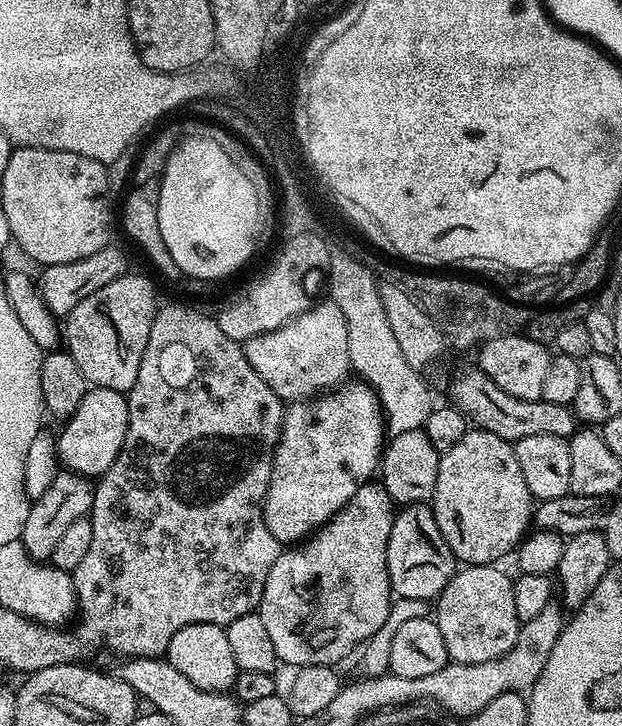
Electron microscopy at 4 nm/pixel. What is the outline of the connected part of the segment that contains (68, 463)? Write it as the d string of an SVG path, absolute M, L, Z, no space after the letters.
M89 387L78 410L58 432L60 463L69 472L99 478L118 458L128 429L128 398L125 393L109 388Z

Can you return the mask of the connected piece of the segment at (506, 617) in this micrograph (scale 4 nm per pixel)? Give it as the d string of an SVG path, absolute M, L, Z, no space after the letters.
M469 564L450 578L434 601L434 619L442 630L449 661L458 664L490 662L514 646L521 622L514 611L513 577L496 564Z

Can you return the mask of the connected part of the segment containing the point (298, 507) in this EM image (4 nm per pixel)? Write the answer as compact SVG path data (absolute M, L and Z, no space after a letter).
M357 382L353 388L328 390L323 393L320 408L311 408L308 402L293 403L283 413L279 439L275 442L268 478L268 490L262 501L264 522L270 534L282 546L292 546L311 537L317 528L323 528L336 513L348 505L350 498L363 484L377 475L382 453L386 447L386 415L380 398L367 383Z

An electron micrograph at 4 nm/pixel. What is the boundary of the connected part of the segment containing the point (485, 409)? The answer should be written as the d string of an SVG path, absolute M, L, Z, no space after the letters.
M472 366L465 372L460 372L452 380L452 396L455 407L459 408L469 421L475 427L486 430L490 434L498 434L498 438L509 442L515 442L522 438L530 438L530 434L554 434L565 438L571 437L572 433L577 431L578 424L574 419L573 409L563 404L555 404L554 402L545 402L543 398L539 400L519 400L510 394L506 394L506 390L502 390L502 386L494 383L486 373L481 372L479 367Z

